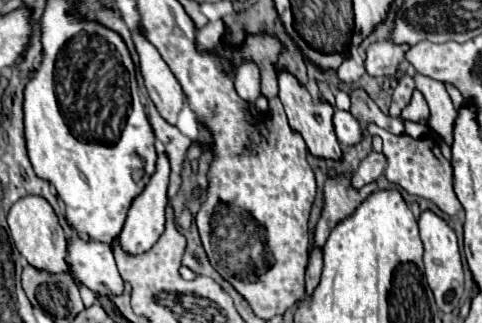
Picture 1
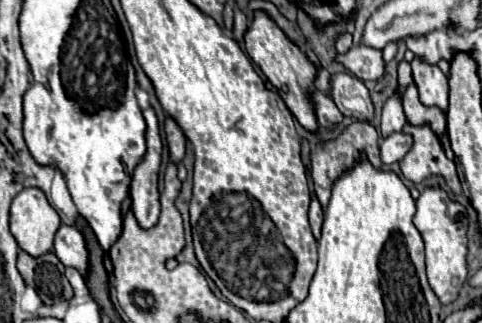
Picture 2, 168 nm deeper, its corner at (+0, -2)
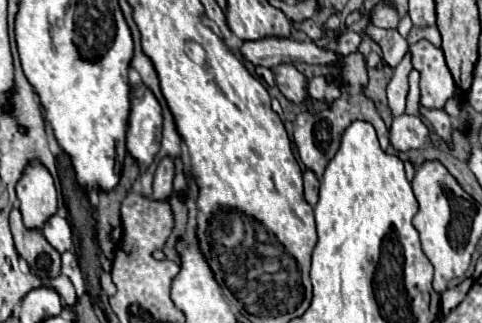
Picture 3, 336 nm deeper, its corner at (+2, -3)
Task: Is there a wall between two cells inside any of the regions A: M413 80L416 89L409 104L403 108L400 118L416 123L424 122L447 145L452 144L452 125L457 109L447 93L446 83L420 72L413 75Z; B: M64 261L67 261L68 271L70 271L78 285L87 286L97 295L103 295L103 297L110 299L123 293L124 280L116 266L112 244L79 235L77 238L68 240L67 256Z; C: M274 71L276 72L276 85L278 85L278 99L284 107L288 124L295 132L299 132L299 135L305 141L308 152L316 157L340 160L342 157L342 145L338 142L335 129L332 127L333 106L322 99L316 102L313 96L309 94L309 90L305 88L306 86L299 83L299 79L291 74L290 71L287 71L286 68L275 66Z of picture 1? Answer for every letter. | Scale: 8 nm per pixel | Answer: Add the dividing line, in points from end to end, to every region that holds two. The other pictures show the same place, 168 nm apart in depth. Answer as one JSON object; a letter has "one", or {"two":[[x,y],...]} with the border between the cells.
{"A":{"two":[[415,89],[422,95],[427,104],[429,116],[425,122]]},"B":"one","C":"one"}

